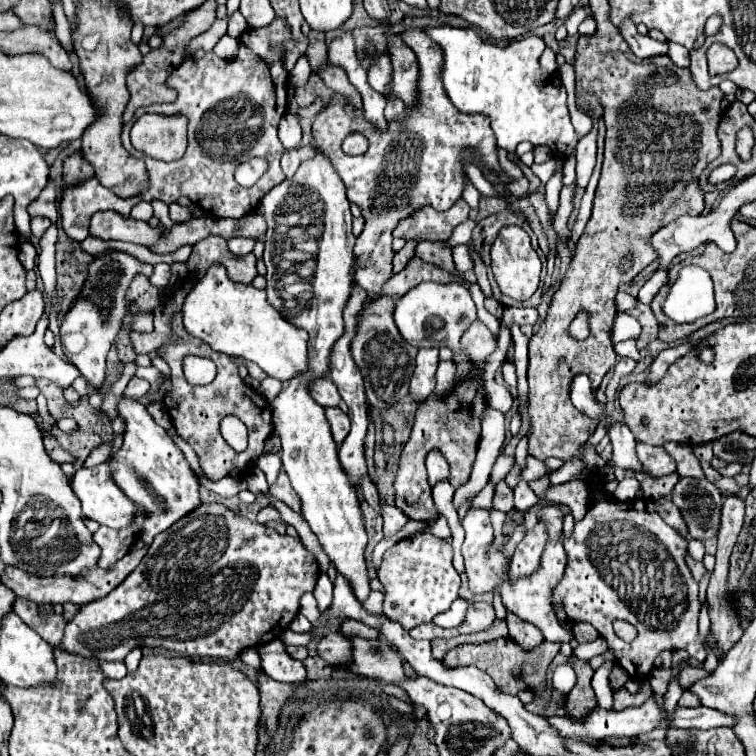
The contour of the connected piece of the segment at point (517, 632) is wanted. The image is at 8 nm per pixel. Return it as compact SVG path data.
M510 611L506 615L506 623L508 623L508 629L510 629L510 639L514 639L526 651L538 647L544 641L542 639L542 631L538 631L536 625L522 621L520 617L516 617Z

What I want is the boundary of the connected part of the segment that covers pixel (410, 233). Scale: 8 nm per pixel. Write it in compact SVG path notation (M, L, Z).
M458 199L448 211L436 211L430 205L416 209L412 215L402 219L392 235L406 239L432 239L432 241L448 241L454 227L468 219L470 207L464 199Z

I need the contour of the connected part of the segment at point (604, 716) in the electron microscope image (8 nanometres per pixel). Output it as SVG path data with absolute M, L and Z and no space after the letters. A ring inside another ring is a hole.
M602 707L592 709L586 717L546 717L546 721L558 731L564 739L590 737L631 737L652 731L660 723L660 709L624 709L624 711L607 711Z

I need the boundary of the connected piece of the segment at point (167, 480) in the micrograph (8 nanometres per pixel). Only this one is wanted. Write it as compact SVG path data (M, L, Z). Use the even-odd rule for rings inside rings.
M122 395L116 405L116 413L118 417L124 419L126 429L122 435L124 437L122 447L108 459L108 467L110 467L114 483L136 505L142 505L146 507L146 511L150 511L142 527L142 541L144 541L144 547L148 547L156 533L166 531L166 527L170 527L182 515L190 513L194 507L200 505L198 483L182 451L174 445L166 429L162 429L154 421L154 417L148 413L148 409L138 399Z

